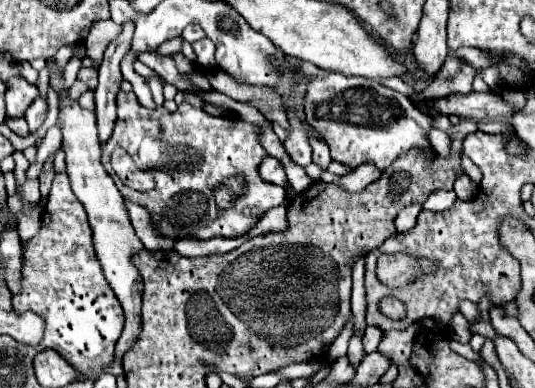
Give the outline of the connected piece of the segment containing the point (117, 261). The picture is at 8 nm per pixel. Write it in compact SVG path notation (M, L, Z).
M54 58L46 60L46 64L52 68L50 82L60 92L58 124L62 126L62 134L64 134L62 148L66 152L68 178L70 178L74 194L78 196L78 200L86 208L88 222L90 222L90 228L94 232L96 256L100 260L104 276L106 276L110 288L114 290L116 298L120 300L120 304L124 308L124 314L126 314L124 332L122 332L122 336L120 336L120 340L116 344L116 354L114 354L114 356L124 356L134 346L141 333L143 281L138 268L132 262L132 258L136 254L140 254L140 251L144 249L144 245L138 240L138 236L134 232L134 226L130 222L128 210L124 206L124 196L118 192L114 180L106 174L104 166L100 164L100 140L98 140L98 130L96 130L96 112L78 106L78 102L66 100L66 92L62 90L62 80L60 80L62 78L62 70L54 66Z

